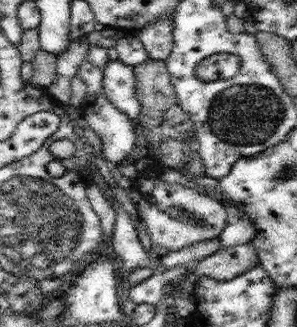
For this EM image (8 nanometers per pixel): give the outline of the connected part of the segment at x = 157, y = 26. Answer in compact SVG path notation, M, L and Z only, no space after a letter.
M158 19L150 23L138 33L138 38L144 44L152 59L168 59L173 47L174 19Z

